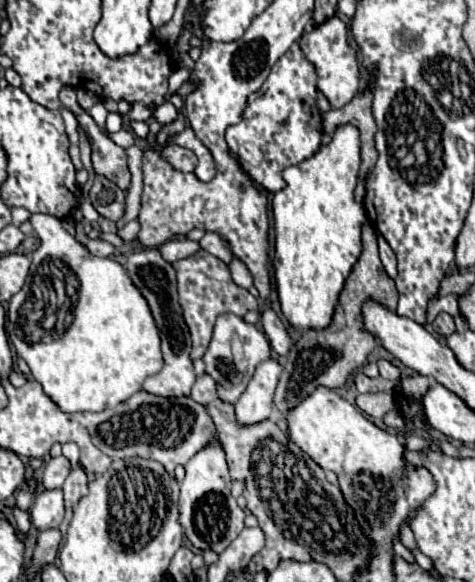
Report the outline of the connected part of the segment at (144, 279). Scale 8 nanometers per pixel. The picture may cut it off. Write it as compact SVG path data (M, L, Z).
M156 247L152 249L140 249L128 255L126 261L126 271L134 285L142 291L146 297L152 315L156 319L156 325L160 329L160 339L162 339L162 355L164 355L164 367L160 373L148 377L144 381L144 391L158 395L158 397L182 397L190 395L190 389L196 381L192 359L190 359L190 331L186 329L186 323L182 321L182 307L178 303L178 291L176 291L176 277L174 269L168 261L162 259L160 251Z

